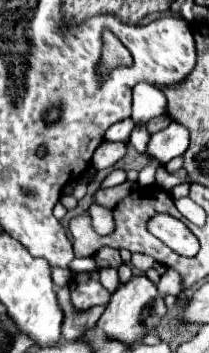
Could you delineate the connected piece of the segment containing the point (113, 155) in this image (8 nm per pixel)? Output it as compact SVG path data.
M106 140L106 142L102 142L96 148L96 152L92 156L92 166L96 170L110 168L110 166L114 166L124 156L124 152L126 152L126 146L122 142L108 142Z

